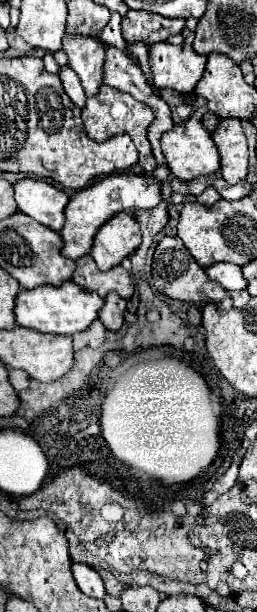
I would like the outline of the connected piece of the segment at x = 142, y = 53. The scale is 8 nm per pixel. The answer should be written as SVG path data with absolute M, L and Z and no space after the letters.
M128 45L128 49L138 57L138 61L140 61L140 69L144 71L144 75L148 75L150 77L150 71L148 71L148 47L144 47L144 45Z

